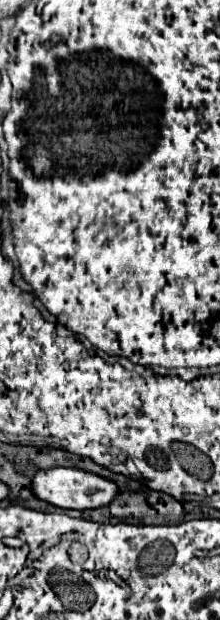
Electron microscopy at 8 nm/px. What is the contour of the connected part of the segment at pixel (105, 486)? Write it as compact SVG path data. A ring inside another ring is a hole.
M55 467L55 469L35 473L35 477L31 479L31 491L35 497L39 497L41 501L45 501L53 507L77 509L77 511L105 507L113 501L113 497L117 497L117 485L115 483L111 483L103 477L97 477L93 473L85 473L79 469L67 469L67 467Z

